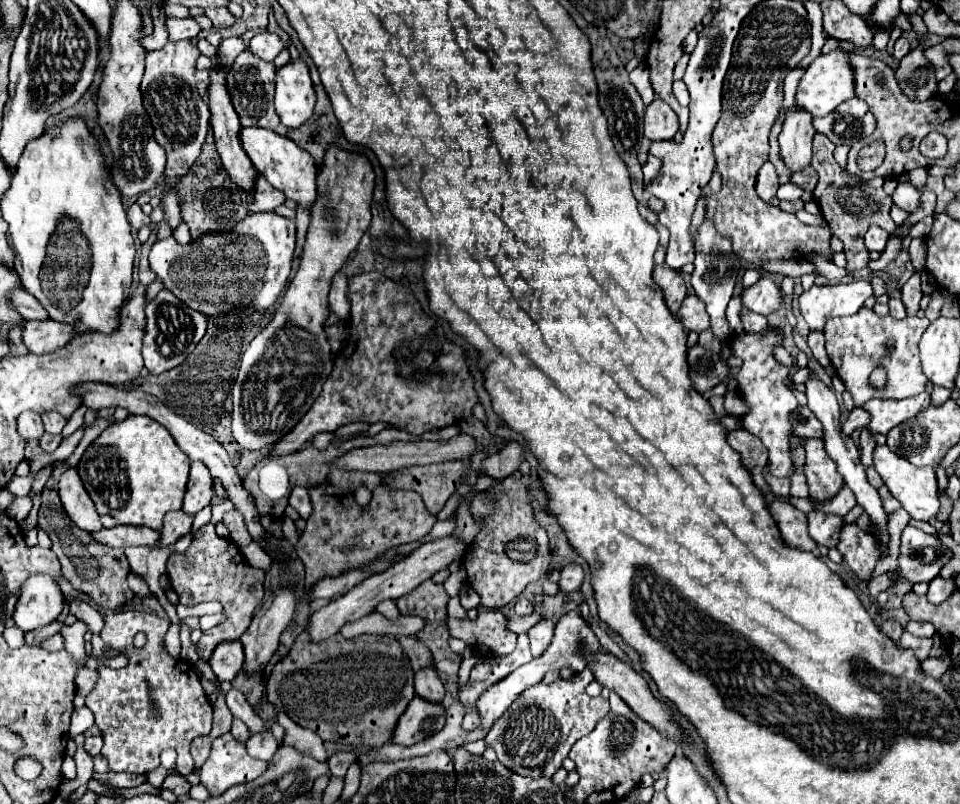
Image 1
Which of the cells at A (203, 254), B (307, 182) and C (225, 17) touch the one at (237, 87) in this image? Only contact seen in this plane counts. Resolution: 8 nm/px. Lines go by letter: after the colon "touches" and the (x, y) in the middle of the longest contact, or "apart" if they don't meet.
A: apart
B: touches (261, 126)
C: apart

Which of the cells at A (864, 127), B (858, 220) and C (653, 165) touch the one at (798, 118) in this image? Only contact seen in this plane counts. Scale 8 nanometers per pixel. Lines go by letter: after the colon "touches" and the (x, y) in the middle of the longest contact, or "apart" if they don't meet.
A: touches (813, 126)
B: touches (811, 149)
C: apart

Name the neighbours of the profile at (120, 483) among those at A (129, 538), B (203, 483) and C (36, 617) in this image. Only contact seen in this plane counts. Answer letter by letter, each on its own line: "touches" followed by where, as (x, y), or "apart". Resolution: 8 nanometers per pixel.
A: touches (139, 526)
B: touches (186, 484)
C: apart

